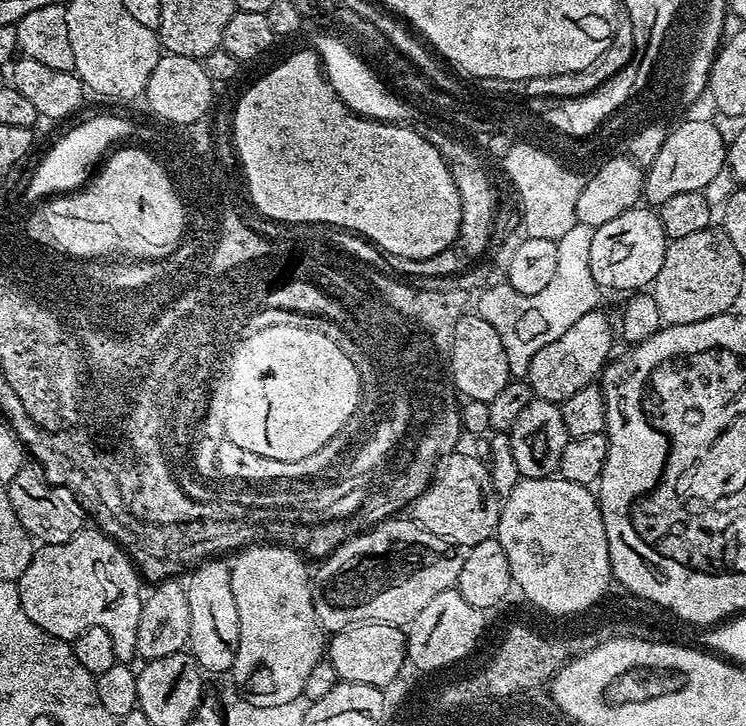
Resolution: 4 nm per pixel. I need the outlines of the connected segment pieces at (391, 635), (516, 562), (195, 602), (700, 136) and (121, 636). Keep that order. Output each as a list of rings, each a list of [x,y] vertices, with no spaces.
[[[354,624],[350,628],[344,628],[340,632],[335,633],[327,641],[326,644],[326,658],[329,662],[334,666],[334,670],[336,671],[337,677],[341,681],[348,681],[350,683],[368,683],[372,687],[376,687],[378,689],[384,690],[387,689],[387,684],[391,682],[392,679],[395,678],[396,675],[400,672],[400,667],[405,667],[406,664],[406,640],[402,635],[401,629],[399,627],[393,626],[391,624]]]
[[[543,476],[542,478],[534,478],[533,480],[521,479],[514,486],[514,490],[510,490],[510,494],[503,497],[500,506],[500,517],[498,518],[498,526],[496,527],[496,535],[494,537],[502,546],[502,550],[506,550],[506,558],[510,562],[510,570],[512,571],[512,583],[520,592],[533,604],[536,608],[541,608],[544,612],[549,612],[552,616],[572,616],[575,612],[582,612],[586,608],[586,604],[580,598],[580,590],[578,586],[590,586],[590,588],[607,587],[613,583],[612,567],[610,566],[610,554],[608,553],[608,543],[606,542],[606,526],[602,522],[602,514],[600,513],[600,502],[597,493],[591,487],[583,484],[575,484],[569,480],[561,480],[552,476]]]
[[[209,558],[192,574],[193,576],[186,580],[190,602],[190,651],[205,673],[227,673],[236,657],[240,637],[238,602],[234,602],[234,590],[231,586],[232,569],[227,559]]]
[[[684,120],[673,132],[671,129],[654,162],[647,165],[644,172],[643,199],[649,205],[659,206],[666,202],[666,198],[674,198],[674,194],[703,192],[726,168],[728,149],[726,138],[724,140],[721,134],[724,135],[721,129],[708,120]]]
[[[102,530],[95,531],[79,532],[74,538],[70,538],[70,542],[40,544],[33,551],[30,562],[24,565],[24,573],[21,574],[16,589],[20,595],[22,608],[26,610],[26,618],[30,618],[30,622],[34,622],[50,635],[69,642],[76,639],[81,628],[102,626],[102,630],[110,634],[110,642],[114,642],[117,661],[123,662],[137,655],[136,627],[145,601],[142,592],[140,596],[142,577],[132,557],[120,547],[117,541]]]

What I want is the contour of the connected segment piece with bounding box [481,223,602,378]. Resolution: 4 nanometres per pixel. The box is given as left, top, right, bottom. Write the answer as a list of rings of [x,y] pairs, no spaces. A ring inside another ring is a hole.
[[[578,223],[565,234],[562,241],[562,270],[558,270],[554,274],[552,284],[545,286],[543,290],[538,290],[538,294],[518,294],[518,290],[514,290],[506,282],[500,282],[500,284],[492,282],[484,288],[485,293],[481,305],[483,317],[486,318],[486,322],[490,322],[490,326],[494,326],[494,330],[498,332],[498,338],[502,338],[509,369],[514,370],[517,377],[527,377],[530,358],[534,358],[534,354],[538,354],[542,346],[550,346],[554,338],[562,338],[562,334],[566,334],[566,330],[570,330],[570,326],[574,326],[574,322],[578,322],[582,314],[593,311],[599,305],[596,303],[602,296],[602,289],[594,282],[594,274],[590,274],[592,234],[593,229]]]

